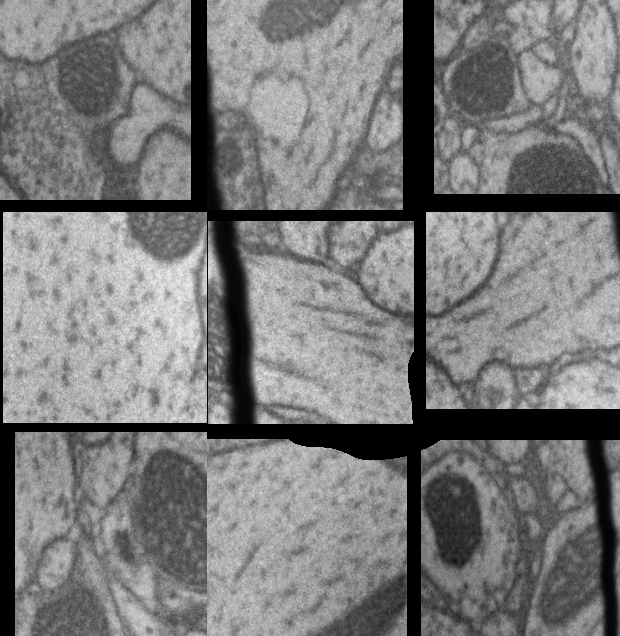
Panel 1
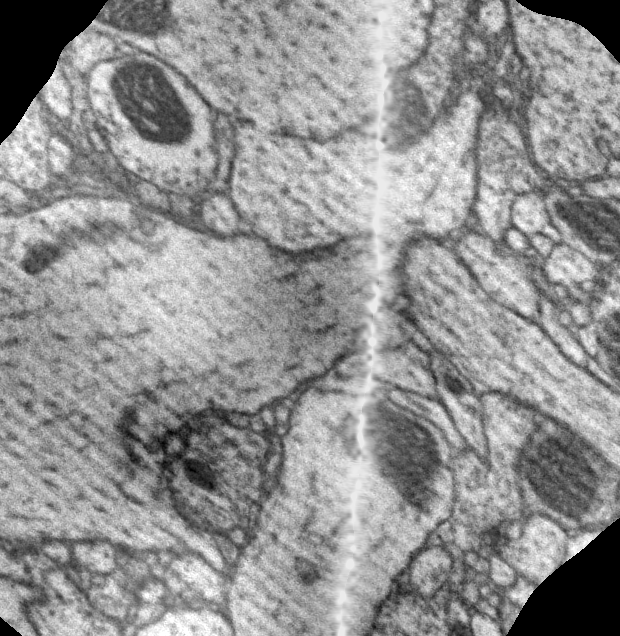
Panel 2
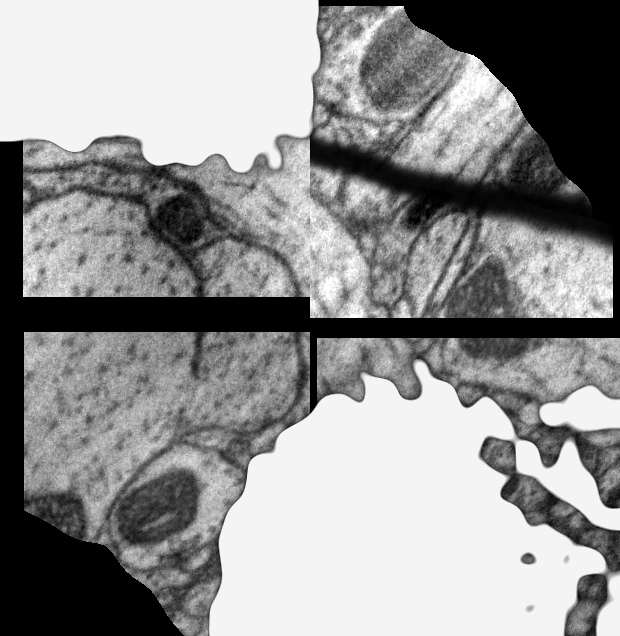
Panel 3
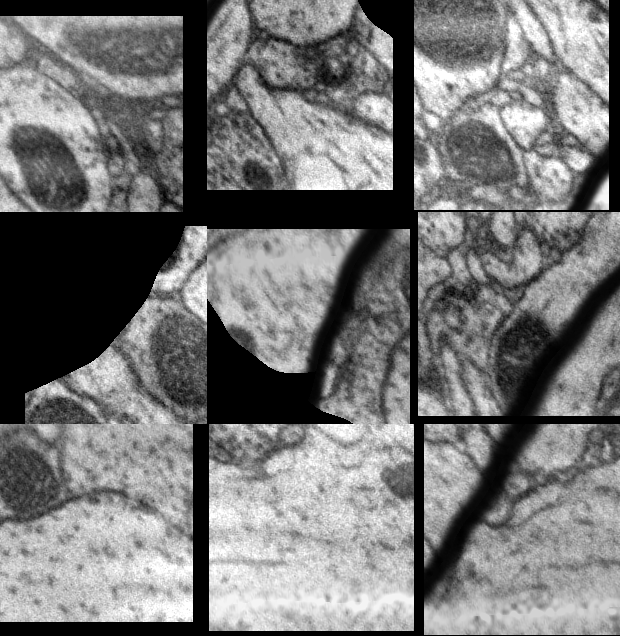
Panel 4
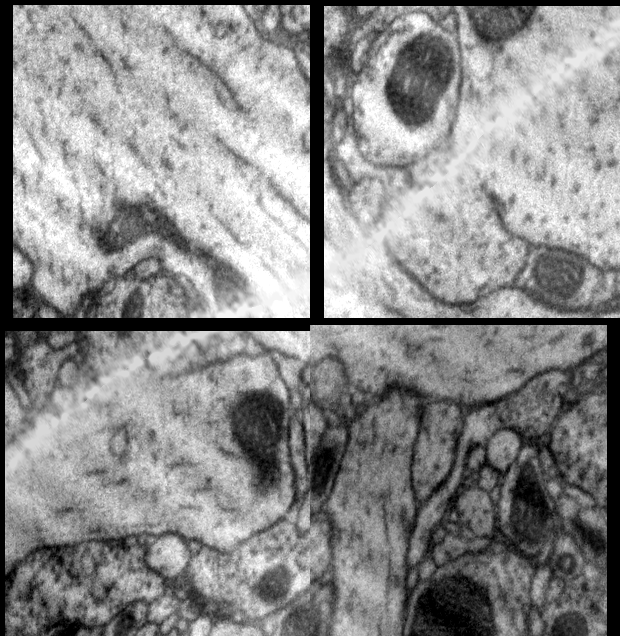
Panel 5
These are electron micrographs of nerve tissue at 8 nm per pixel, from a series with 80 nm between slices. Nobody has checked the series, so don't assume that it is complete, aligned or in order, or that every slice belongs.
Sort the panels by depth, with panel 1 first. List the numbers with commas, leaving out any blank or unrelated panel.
1, 4, 2, 5, 3

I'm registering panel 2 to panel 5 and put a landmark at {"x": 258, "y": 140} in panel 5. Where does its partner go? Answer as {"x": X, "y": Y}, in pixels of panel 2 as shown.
{"x": 119, "y": 273}

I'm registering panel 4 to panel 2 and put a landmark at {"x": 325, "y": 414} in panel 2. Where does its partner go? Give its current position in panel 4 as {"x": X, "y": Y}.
{"x": 547, "y": 437}

